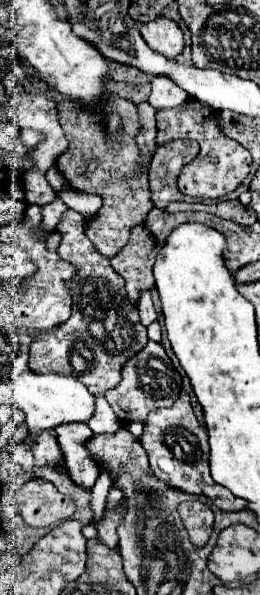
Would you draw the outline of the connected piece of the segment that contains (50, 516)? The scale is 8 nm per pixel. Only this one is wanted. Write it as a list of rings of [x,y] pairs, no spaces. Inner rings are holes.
[[[34,478],[16,490],[16,504],[28,526],[52,526],[68,520],[74,514],[74,502],[48,482]]]

